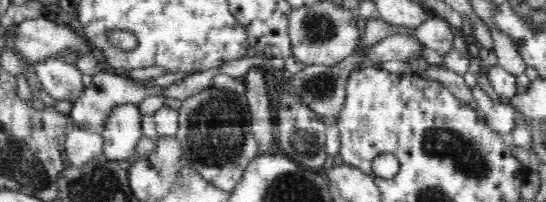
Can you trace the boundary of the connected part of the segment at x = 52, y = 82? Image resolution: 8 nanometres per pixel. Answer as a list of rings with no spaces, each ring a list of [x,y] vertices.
[[[63,57],[45,58],[31,64],[42,84],[42,88],[55,100],[75,102],[85,87],[81,82],[82,72],[73,64],[65,62]]]

